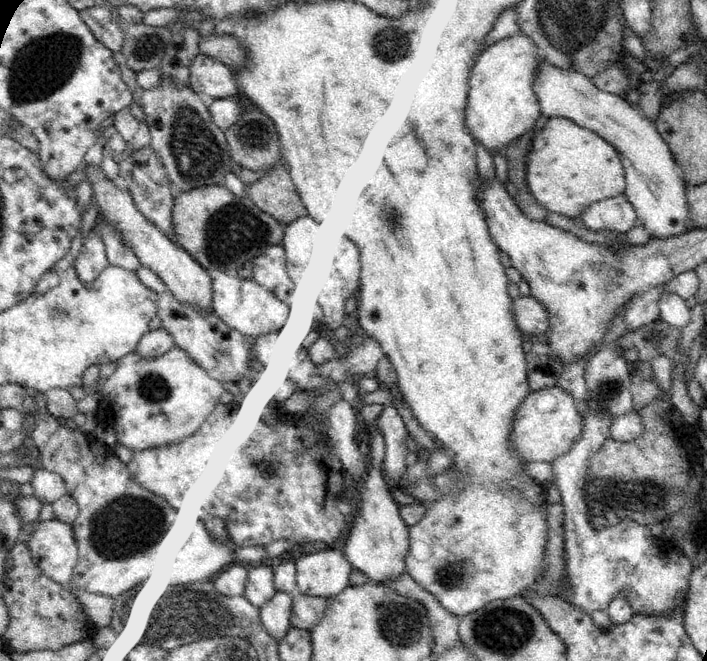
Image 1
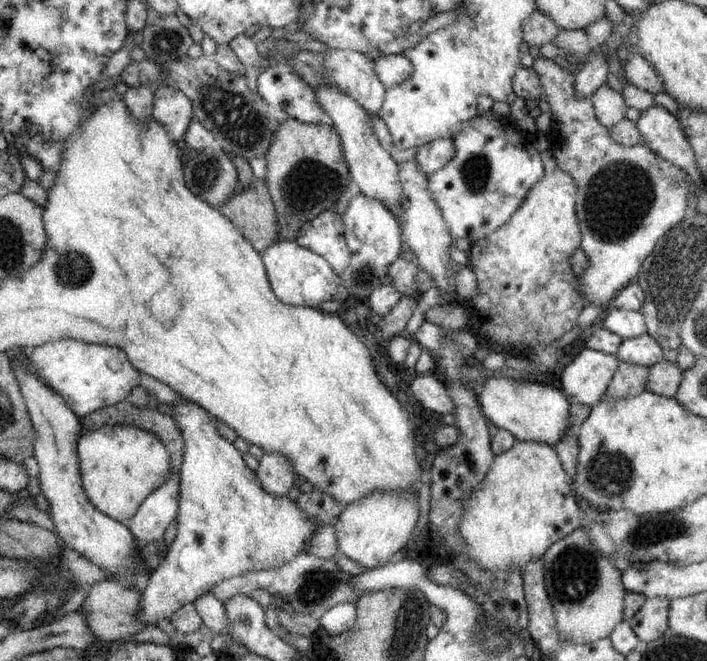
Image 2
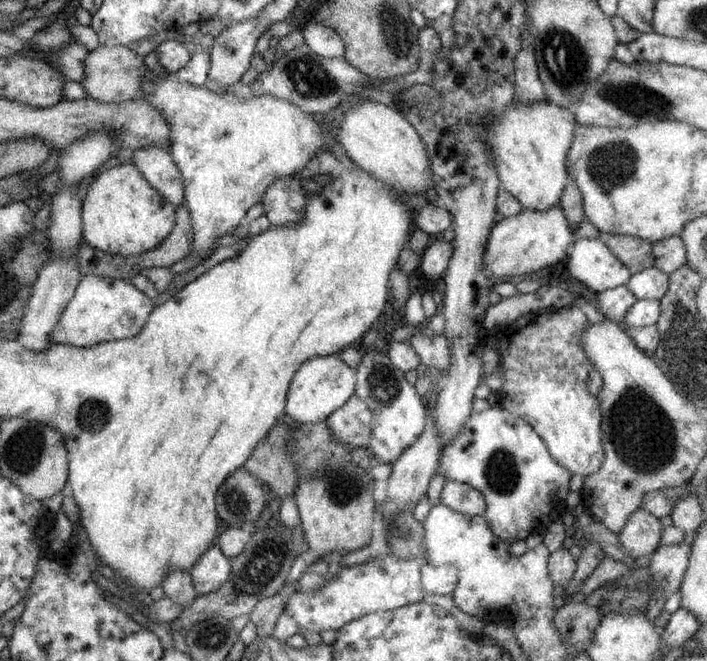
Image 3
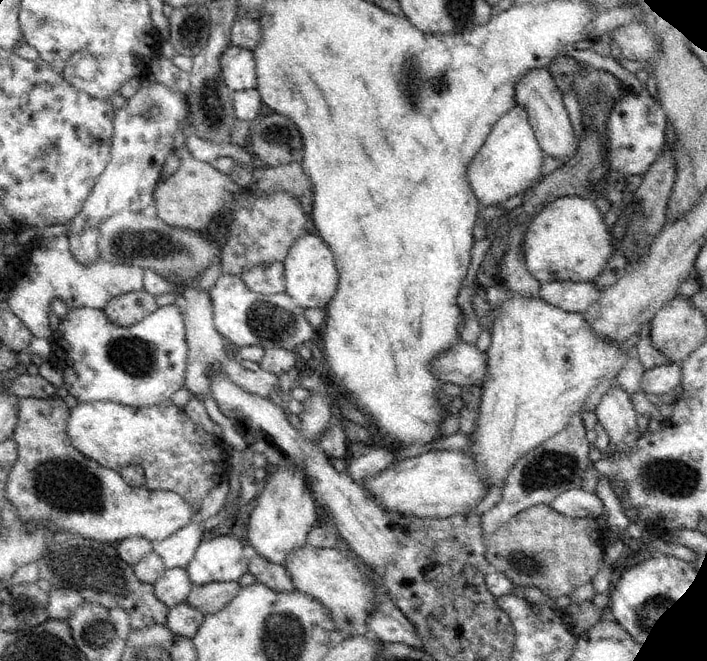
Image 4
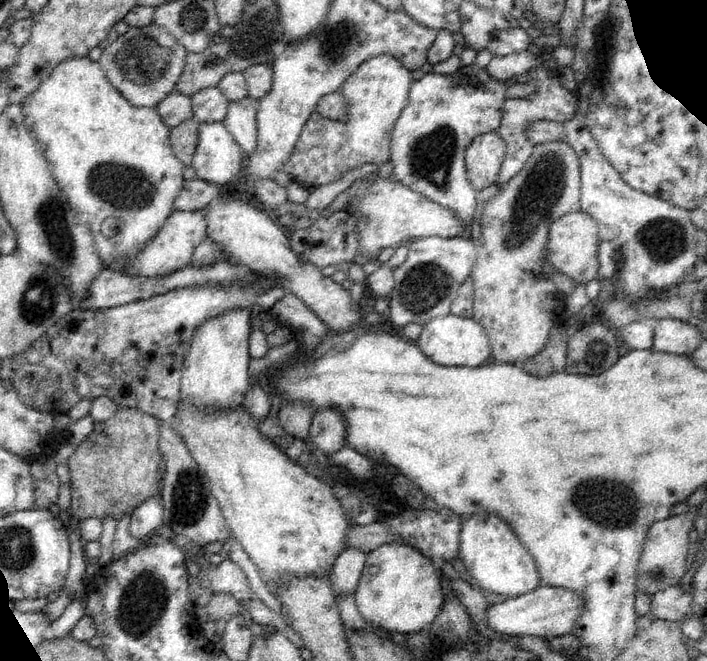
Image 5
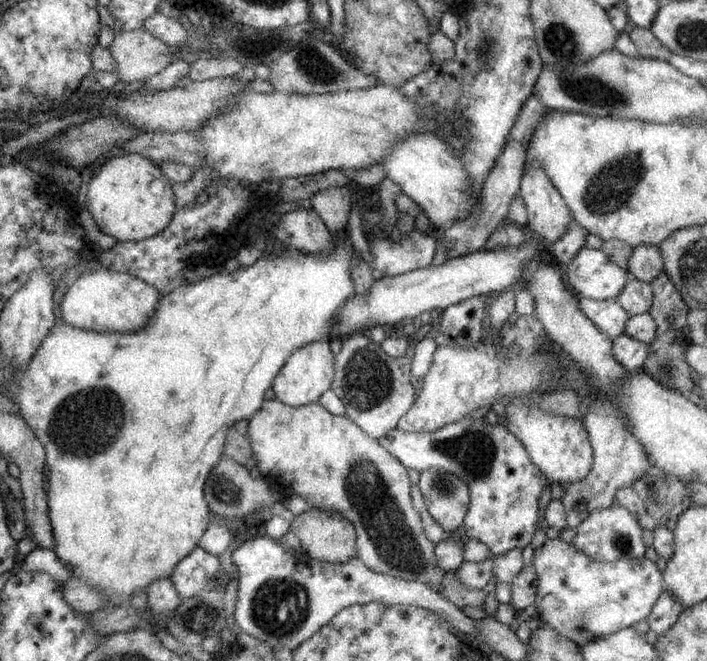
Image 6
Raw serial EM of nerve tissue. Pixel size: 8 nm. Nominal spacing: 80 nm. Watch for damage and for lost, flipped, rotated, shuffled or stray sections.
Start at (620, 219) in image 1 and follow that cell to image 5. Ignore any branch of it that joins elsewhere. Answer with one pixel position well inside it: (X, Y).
(343, 579)

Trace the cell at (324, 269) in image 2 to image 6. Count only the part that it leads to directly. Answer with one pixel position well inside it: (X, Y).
(311, 372)

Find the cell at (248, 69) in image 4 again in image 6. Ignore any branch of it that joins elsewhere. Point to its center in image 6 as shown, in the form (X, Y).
(193, 576)

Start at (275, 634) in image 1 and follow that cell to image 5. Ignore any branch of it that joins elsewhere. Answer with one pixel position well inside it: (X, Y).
(210, 105)

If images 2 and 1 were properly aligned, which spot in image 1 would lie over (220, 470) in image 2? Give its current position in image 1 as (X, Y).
(539, 261)

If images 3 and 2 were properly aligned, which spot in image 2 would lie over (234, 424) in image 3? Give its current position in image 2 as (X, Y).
(211, 249)

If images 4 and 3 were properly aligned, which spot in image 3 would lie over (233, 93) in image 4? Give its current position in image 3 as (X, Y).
(235, 563)

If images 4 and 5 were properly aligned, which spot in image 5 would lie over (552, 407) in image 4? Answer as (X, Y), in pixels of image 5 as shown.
(247, 522)

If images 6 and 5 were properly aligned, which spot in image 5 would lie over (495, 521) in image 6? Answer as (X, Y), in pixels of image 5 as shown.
(476, 104)

